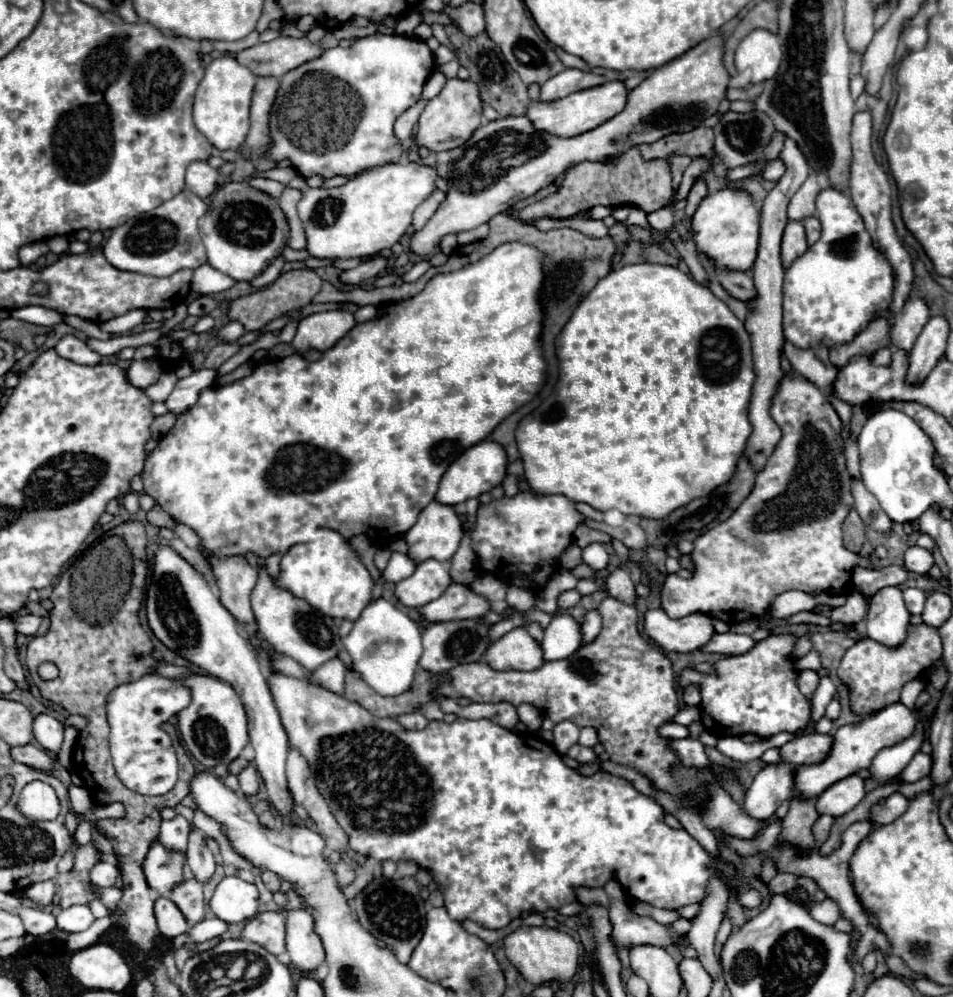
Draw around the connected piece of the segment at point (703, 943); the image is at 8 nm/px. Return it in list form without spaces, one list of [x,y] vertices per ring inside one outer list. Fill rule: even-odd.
[[[717,876],[709,882],[709,896],[701,902],[701,912],[693,918],[693,928],[687,932],[687,942],[697,950],[697,958],[713,980],[721,976],[721,964],[715,956],[715,936],[729,902],[729,890]]]

